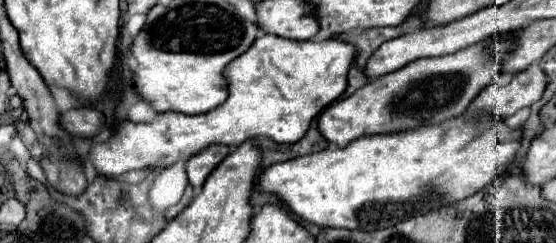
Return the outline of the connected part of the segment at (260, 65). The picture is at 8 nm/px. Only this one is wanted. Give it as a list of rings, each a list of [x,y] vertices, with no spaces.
[[[262,34],[254,40],[254,44],[248,48],[246,54],[236,58],[226,66],[226,78],[228,78],[228,100],[200,116],[186,116],[176,112],[164,112],[150,124],[136,124],[136,122],[122,122],[116,134],[96,144],[88,150],[88,160],[94,164],[96,172],[100,176],[112,178],[126,174],[130,170],[150,168],[150,166],[162,166],[168,168],[180,158],[190,158],[192,154],[204,150],[210,144],[224,144],[224,146],[240,146],[248,138],[272,138],[280,144],[294,144],[298,142],[310,128],[310,122],[332,102],[336,102],[348,84],[348,70],[354,64],[356,48],[354,44],[342,42],[338,38],[326,38],[320,42],[314,40],[288,40],[274,34]]]

